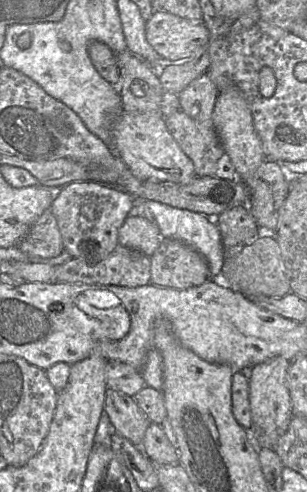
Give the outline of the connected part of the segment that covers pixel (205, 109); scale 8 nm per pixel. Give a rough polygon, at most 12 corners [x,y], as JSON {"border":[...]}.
{"border":[[204,73],[178,94],[180,109],[212,124],[217,95]]}

